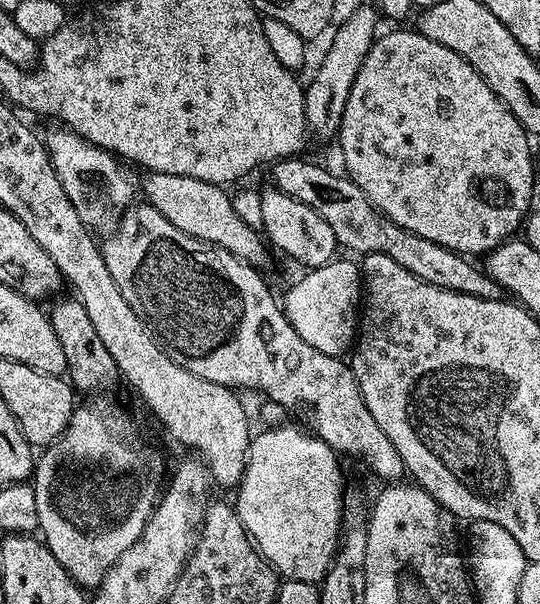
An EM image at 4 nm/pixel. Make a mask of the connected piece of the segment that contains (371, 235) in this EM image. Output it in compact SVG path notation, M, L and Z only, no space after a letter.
M304 157L277 159L271 164L272 179L275 190L294 197L294 201L302 201L334 229L334 237L341 248L357 251L363 257L370 253L382 253L398 261L402 269L410 269L414 277L422 277L430 285L438 285L438 289L450 289L454 293L466 293L470 297L483 299L499 299L502 292L499 285L488 276L483 266L476 267L471 258L459 255L456 251L446 249L434 241L426 241L426 237L418 237L418 233L410 233L402 229L402 225L394 225L390 217L386 217L358 189L354 180L347 174L335 175L316 163L307 163Z

